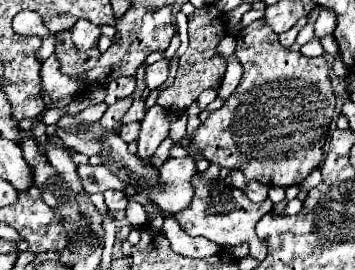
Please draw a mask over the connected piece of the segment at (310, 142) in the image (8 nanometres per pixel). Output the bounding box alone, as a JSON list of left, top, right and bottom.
[180,21,334,187]

